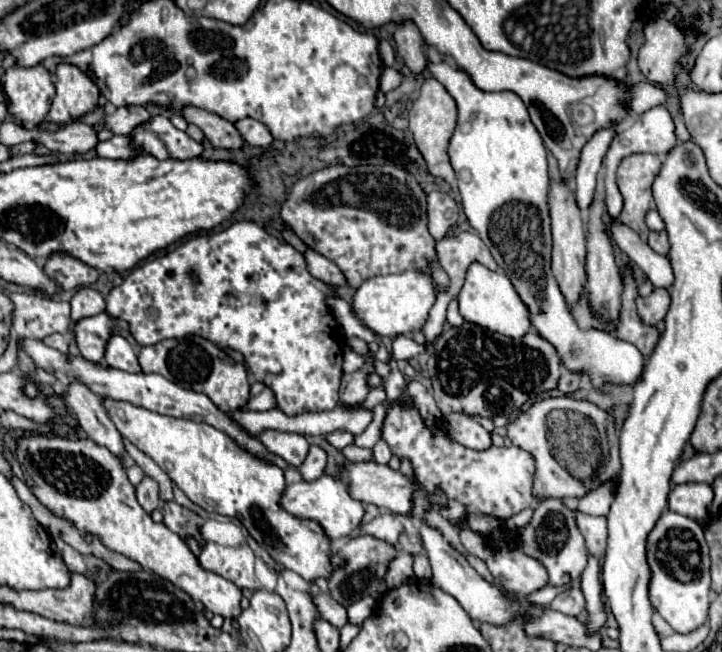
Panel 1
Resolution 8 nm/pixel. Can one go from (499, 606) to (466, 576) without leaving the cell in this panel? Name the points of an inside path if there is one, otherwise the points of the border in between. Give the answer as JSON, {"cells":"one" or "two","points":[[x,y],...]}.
{"cells":"one","points":[[482,594]]}

